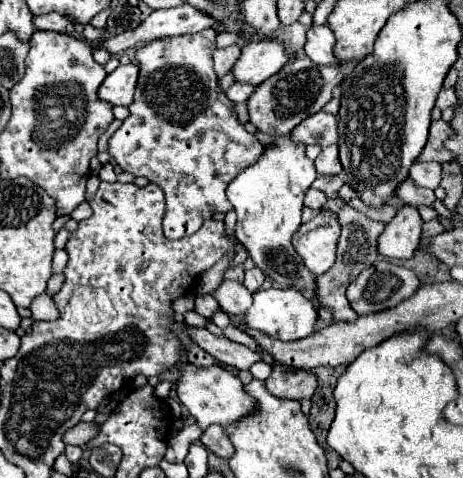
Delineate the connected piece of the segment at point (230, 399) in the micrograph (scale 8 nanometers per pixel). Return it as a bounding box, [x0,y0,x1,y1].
[176,363,256,429]

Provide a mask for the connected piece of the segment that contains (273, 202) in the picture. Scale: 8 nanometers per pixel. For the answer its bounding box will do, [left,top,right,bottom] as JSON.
[226,137,334,329]

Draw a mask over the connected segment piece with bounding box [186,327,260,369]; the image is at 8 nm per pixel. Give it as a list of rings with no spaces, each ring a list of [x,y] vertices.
[[[188,327],[186,333],[194,343],[198,343],[214,359],[226,365],[232,365],[236,369],[248,369],[252,363],[260,361],[260,357],[252,349],[238,345],[226,337],[216,337],[206,327]]]

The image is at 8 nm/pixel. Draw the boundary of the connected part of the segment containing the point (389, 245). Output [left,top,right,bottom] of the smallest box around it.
[378,207,422,259]

